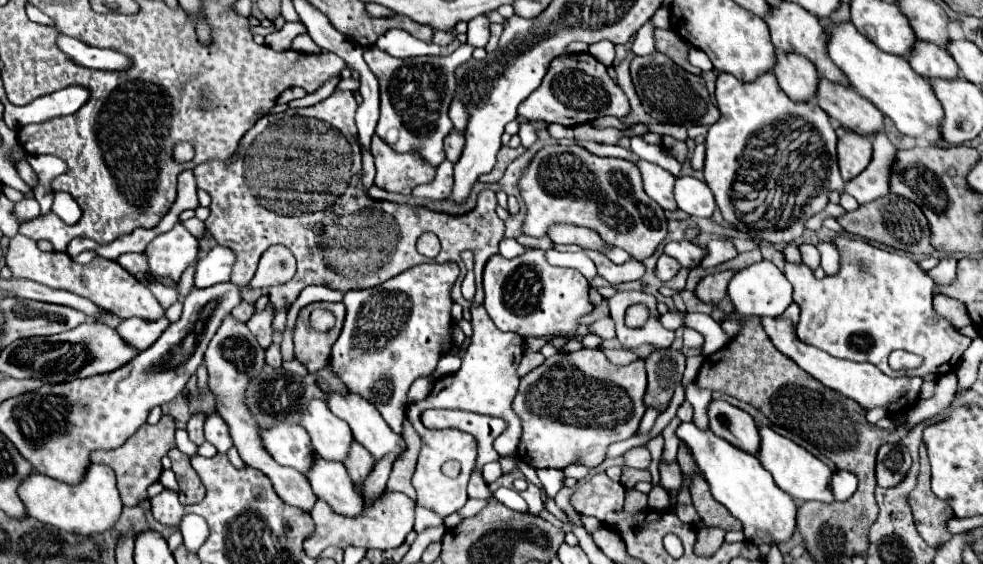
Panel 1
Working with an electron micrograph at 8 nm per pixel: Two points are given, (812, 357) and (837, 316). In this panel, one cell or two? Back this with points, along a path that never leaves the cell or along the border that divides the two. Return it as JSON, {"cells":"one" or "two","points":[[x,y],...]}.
{"cells":"two","points":[[794,301],[800,306],[800,320],[796,325],[796,333],[805,344],[816,346],[837,358],[872,364]]}

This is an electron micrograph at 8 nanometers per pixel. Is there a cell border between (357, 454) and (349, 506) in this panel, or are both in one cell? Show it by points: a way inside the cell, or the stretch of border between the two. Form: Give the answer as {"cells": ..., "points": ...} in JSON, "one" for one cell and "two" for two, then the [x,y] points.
{"cells":"two","points":[[343,463],[343,466],[345,466],[346,471],[349,473],[350,479],[353,480],[354,483]]}

